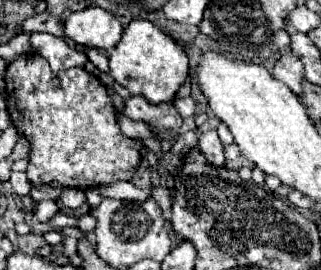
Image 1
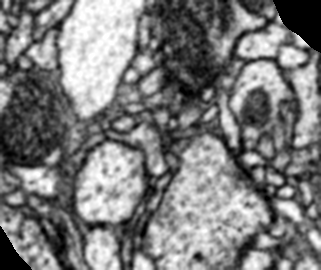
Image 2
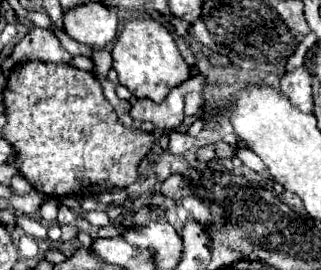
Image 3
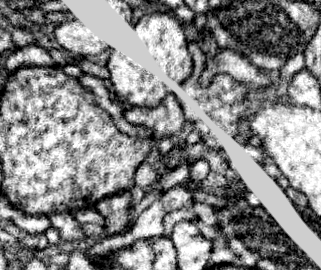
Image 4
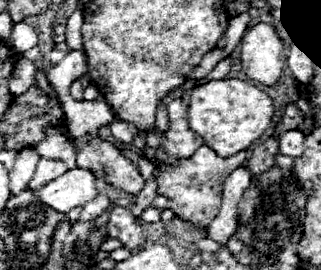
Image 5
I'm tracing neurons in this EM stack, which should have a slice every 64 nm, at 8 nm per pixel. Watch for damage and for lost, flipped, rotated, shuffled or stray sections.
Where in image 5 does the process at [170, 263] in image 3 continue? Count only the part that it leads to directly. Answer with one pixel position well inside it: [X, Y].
[46, 171]

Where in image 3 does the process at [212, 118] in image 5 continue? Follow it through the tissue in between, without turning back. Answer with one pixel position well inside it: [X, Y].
[148, 61]

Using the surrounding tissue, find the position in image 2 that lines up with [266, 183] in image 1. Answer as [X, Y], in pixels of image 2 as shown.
[152, 16]

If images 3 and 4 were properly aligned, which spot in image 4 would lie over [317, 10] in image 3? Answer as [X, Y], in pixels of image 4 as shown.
[318, 4]

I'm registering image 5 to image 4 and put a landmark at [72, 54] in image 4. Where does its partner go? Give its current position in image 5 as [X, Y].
[240, 45]

